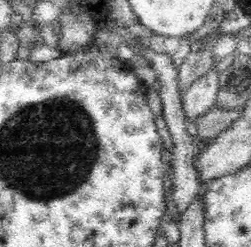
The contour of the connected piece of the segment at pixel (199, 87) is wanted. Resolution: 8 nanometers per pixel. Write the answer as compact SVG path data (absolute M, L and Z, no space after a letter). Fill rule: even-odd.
M216 66L202 76L183 96L183 110L187 116L196 118L202 112L212 109L217 103L217 94L221 87L221 75Z

